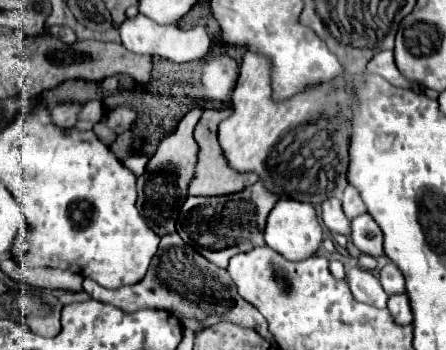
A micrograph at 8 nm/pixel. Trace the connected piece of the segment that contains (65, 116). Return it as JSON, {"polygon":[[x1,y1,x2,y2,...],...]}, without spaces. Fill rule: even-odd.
{"polygon":[[64,102,64,104,58,104,52,110,52,118,54,118,54,122,60,128,72,128,78,122,80,110,82,110,82,104,78,104,78,102]]}

